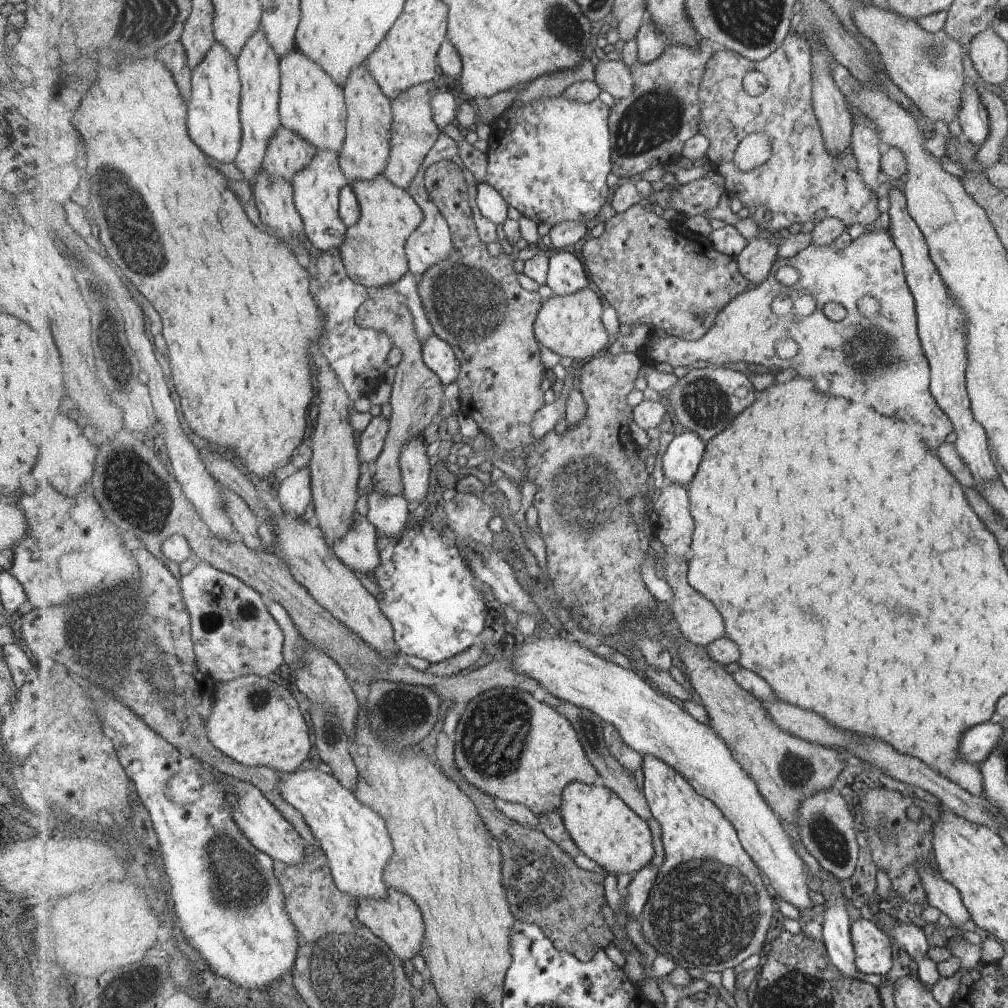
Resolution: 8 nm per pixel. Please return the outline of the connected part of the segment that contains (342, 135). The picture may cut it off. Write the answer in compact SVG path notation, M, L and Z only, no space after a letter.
M293 48L280 59L282 86L280 87L280 117L285 126L313 143L319 151L339 153L347 136L347 107L344 87L321 64L311 60L303 50Z

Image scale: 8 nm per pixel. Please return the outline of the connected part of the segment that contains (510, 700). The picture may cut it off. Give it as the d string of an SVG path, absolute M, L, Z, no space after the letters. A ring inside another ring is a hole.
M517 687L493 688L471 700L461 712L455 740L457 766L467 782L492 797L523 804L538 818L562 810L563 794L572 783L594 785L600 776L571 722Z

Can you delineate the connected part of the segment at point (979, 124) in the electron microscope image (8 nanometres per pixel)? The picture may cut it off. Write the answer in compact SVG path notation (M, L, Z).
M966 81L962 92L961 108L956 118L968 142L979 148L987 139L989 128L987 112L981 105L974 86L971 81Z

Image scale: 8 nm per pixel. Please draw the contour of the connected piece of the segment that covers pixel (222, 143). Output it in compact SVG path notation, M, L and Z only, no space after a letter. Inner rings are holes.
M219 40L199 66L192 70L192 94L188 103L187 130L195 144L217 162L234 162L242 147L242 77L238 60Z

